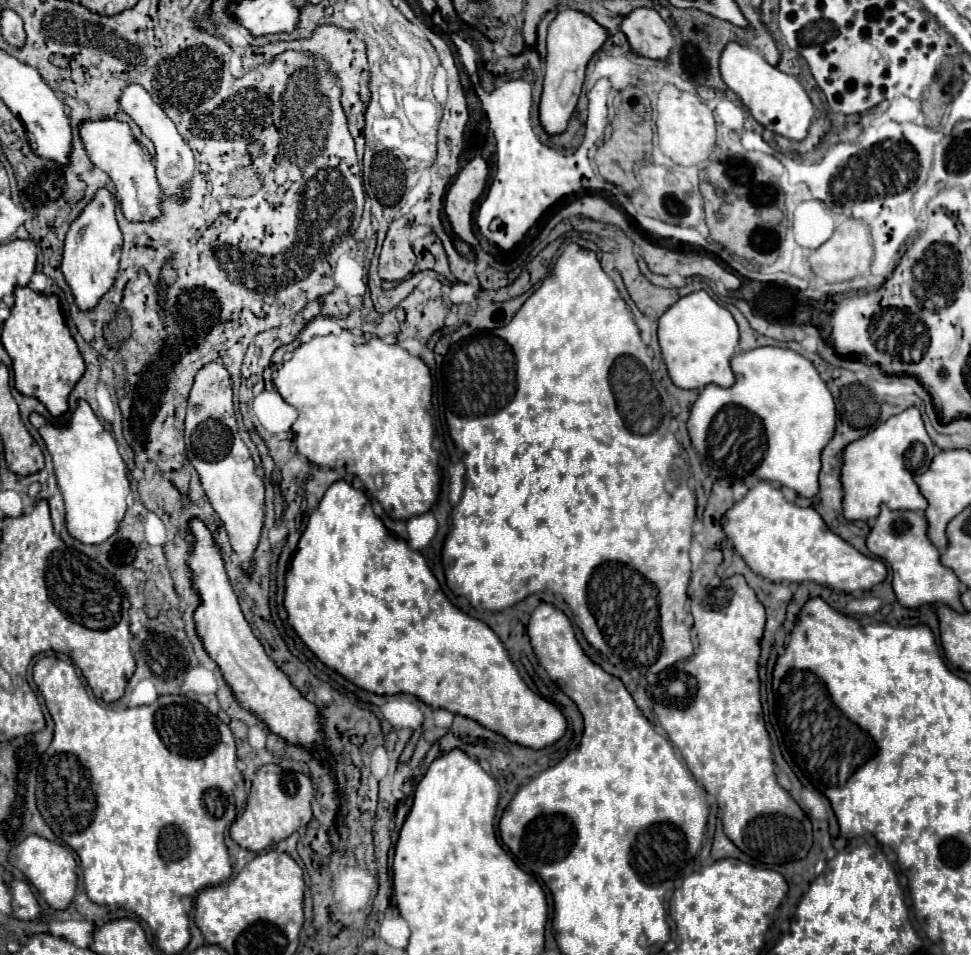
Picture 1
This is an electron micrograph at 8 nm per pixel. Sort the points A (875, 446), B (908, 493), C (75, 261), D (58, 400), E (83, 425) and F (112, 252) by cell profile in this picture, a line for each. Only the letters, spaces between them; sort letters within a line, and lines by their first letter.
A B
C F
D
E

